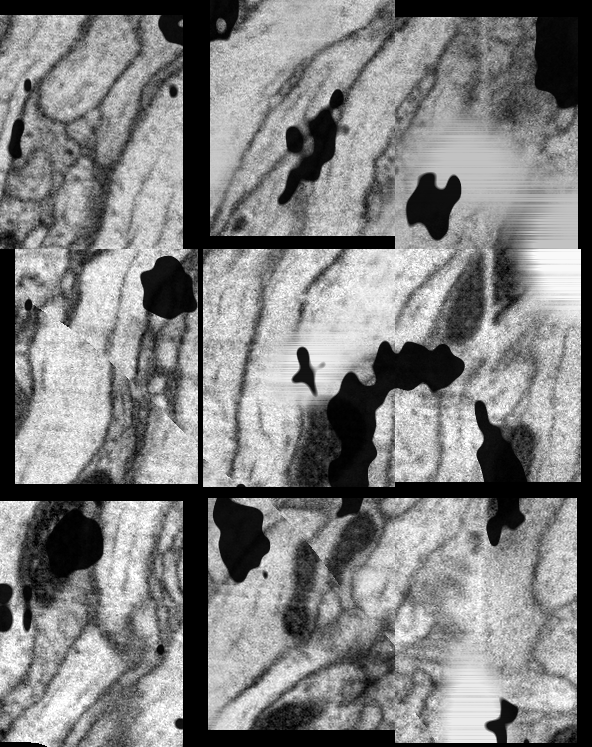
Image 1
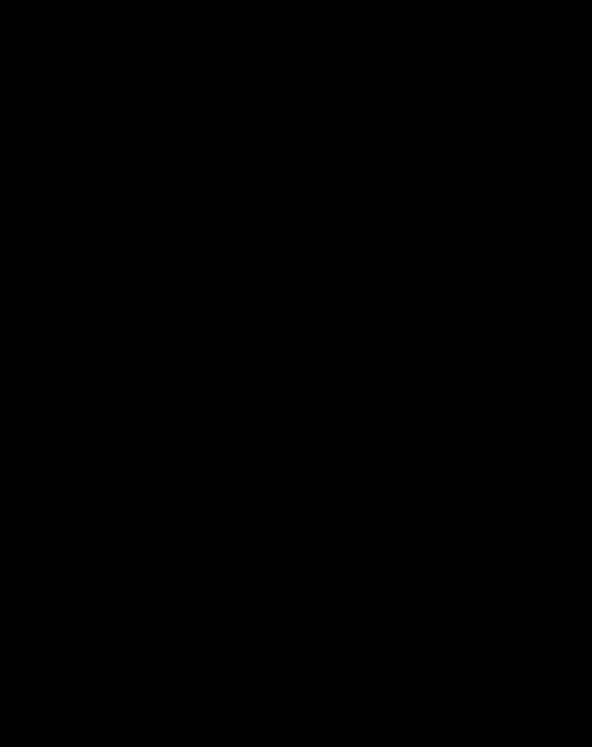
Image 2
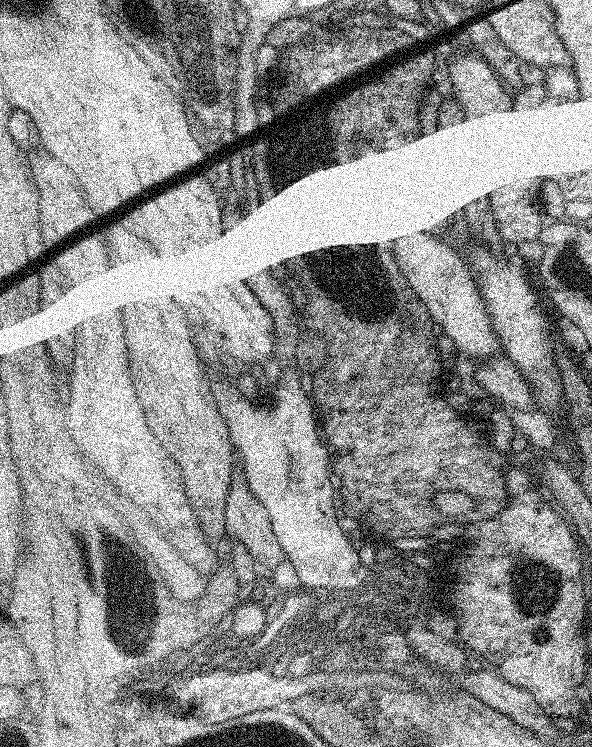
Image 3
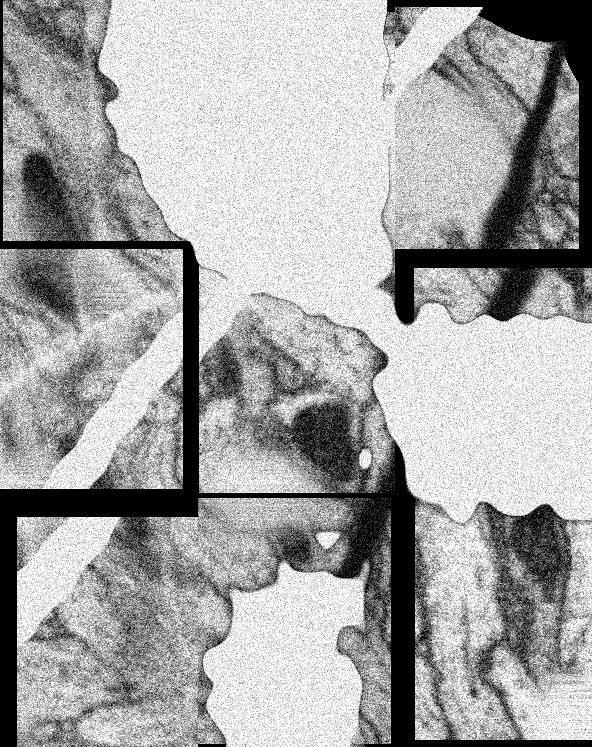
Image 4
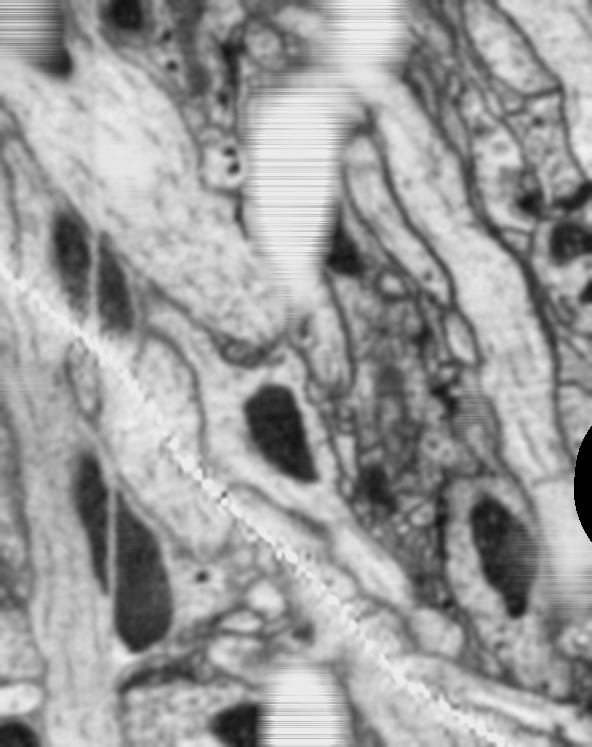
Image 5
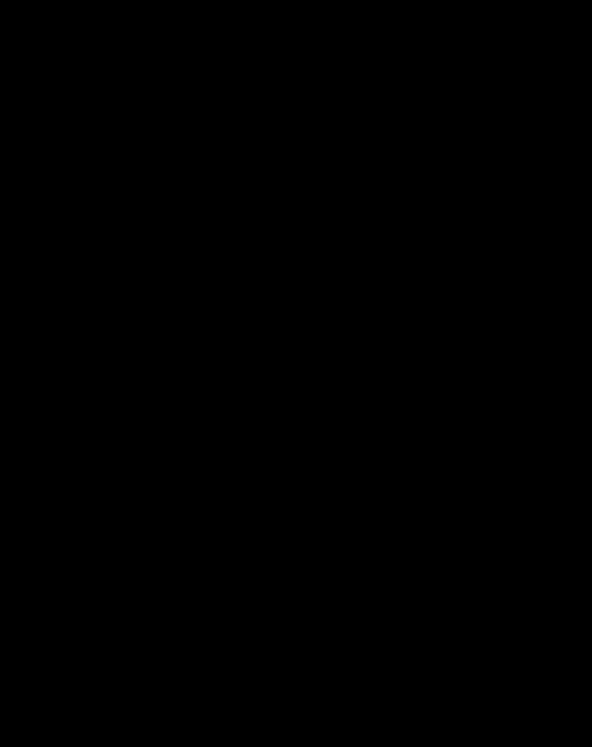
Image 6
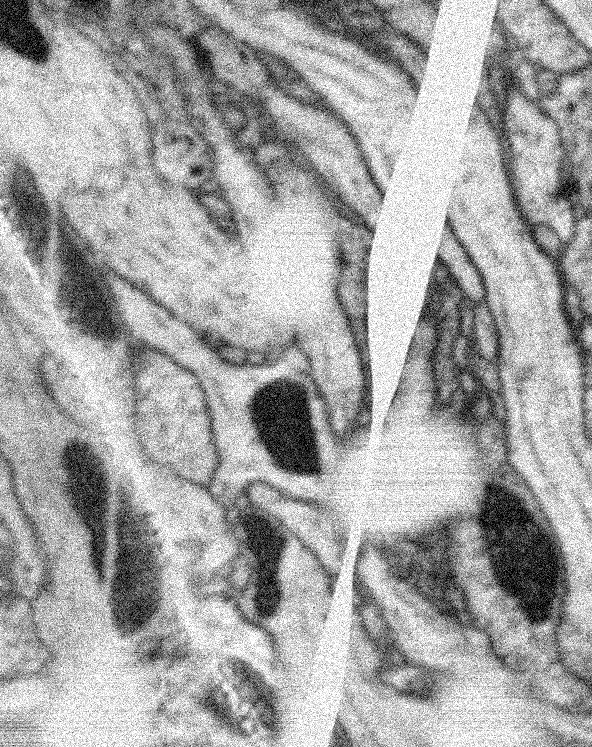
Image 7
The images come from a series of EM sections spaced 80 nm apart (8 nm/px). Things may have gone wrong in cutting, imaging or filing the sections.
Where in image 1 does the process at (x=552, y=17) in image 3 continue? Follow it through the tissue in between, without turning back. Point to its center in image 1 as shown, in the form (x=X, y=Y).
(x=77, y=82)

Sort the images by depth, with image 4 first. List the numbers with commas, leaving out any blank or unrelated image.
4, 1, 7, 5, 3

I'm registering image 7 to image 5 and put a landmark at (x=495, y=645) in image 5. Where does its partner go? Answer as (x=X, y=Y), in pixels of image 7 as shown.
(x=515, y=653)

